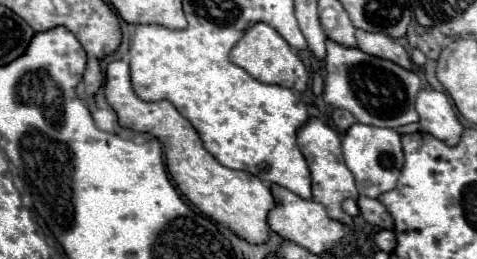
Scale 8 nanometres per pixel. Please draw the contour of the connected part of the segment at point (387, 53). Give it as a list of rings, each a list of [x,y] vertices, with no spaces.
[[[357,30],[357,46],[365,54],[371,54],[371,56],[383,58],[383,60],[391,60],[405,70],[415,70],[415,64],[411,62],[405,48],[399,42],[393,42],[393,38],[387,34],[369,34],[363,30]]]

